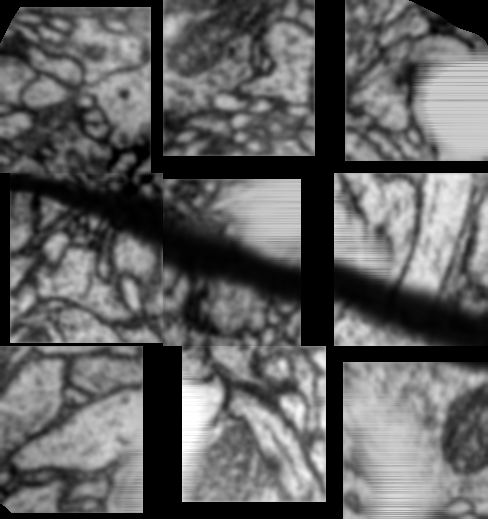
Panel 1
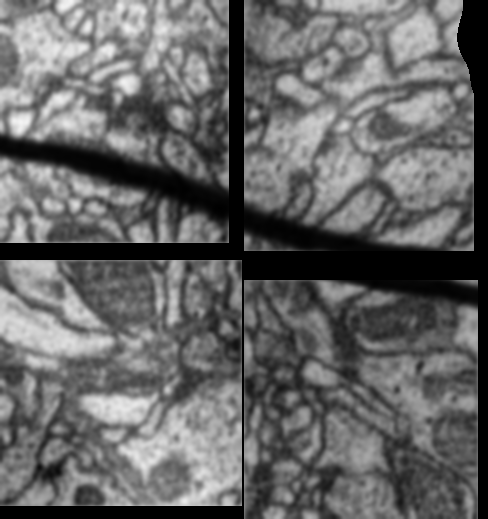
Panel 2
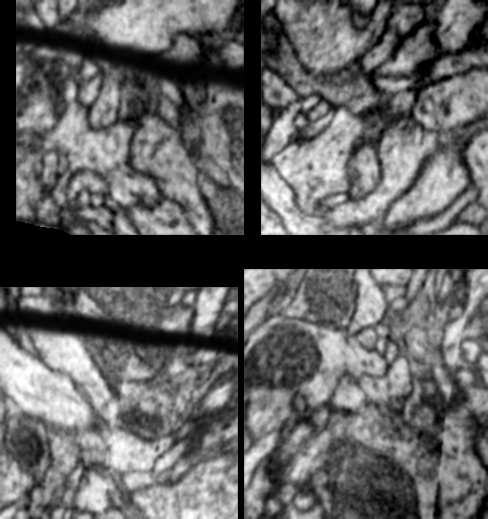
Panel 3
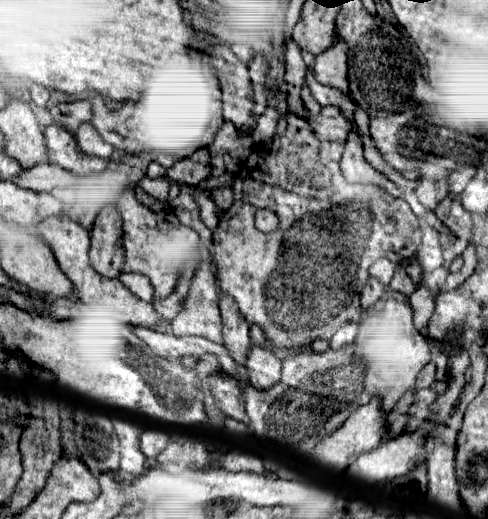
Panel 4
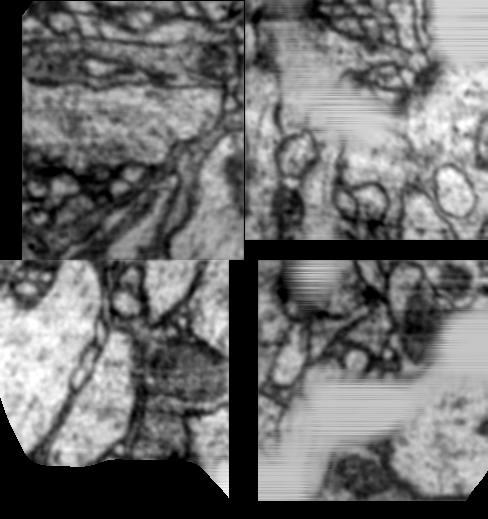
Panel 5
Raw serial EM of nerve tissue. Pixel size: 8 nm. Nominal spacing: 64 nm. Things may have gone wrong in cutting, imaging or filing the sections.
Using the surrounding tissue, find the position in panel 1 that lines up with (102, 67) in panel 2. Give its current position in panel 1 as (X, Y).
(105, 172)

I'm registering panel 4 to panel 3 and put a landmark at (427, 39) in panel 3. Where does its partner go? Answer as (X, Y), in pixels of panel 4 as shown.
(40, 142)

